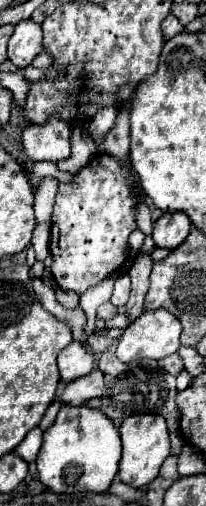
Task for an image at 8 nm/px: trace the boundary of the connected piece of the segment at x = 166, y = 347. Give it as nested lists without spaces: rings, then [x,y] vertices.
[[[147,310],[139,320],[125,328],[117,344],[117,356],[123,362],[135,358],[155,358],[161,360],[179,350],[181,324],[169,312]]]

